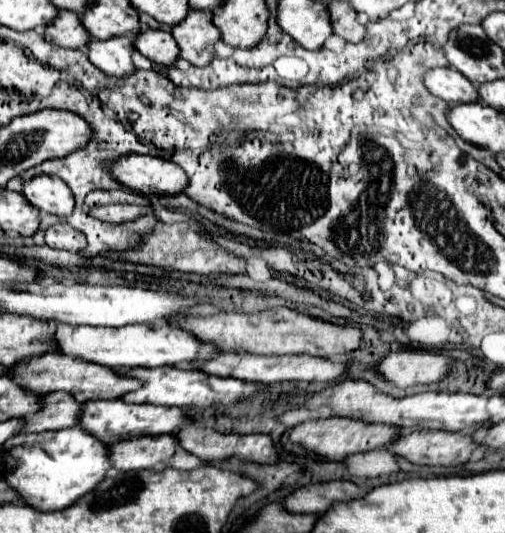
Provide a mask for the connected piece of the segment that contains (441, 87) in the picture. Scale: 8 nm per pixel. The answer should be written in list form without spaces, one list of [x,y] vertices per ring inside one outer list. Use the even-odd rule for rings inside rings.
[[[439,67],[431,69],[425,75],[425,87],[439,99],[443,99],[449,105],[459,105],[459,103],[477,103],[479,93],[477,87],[463,77],[457,69],[451,67]]]

